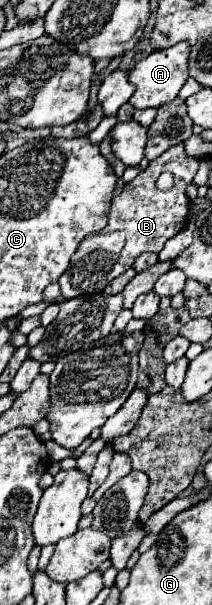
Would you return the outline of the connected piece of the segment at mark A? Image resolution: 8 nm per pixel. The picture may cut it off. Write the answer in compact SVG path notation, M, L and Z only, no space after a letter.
M179 42L173 48L155 50L147 58L139 60L129 74L131 84L137 88L135 94L129 98L129 104L137 106L137 108L159 108L159 106L171 102L179 94L185 80L189 78L189 62L187 62L189 50L191 50L189 42Z

